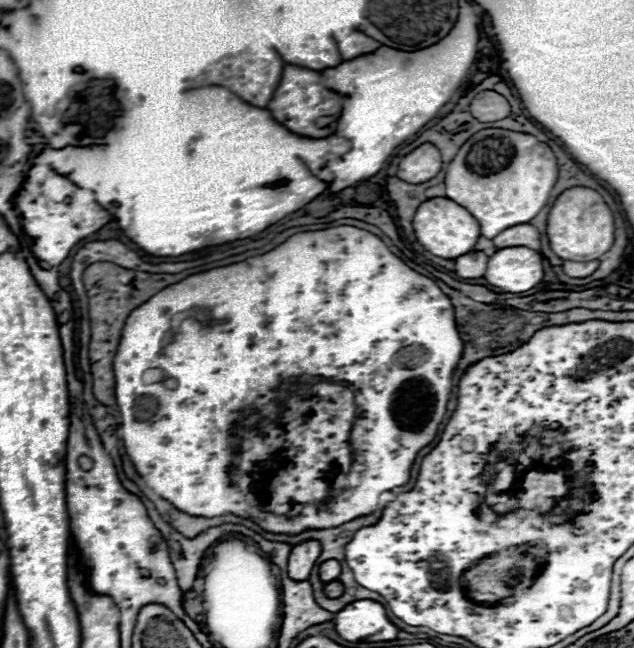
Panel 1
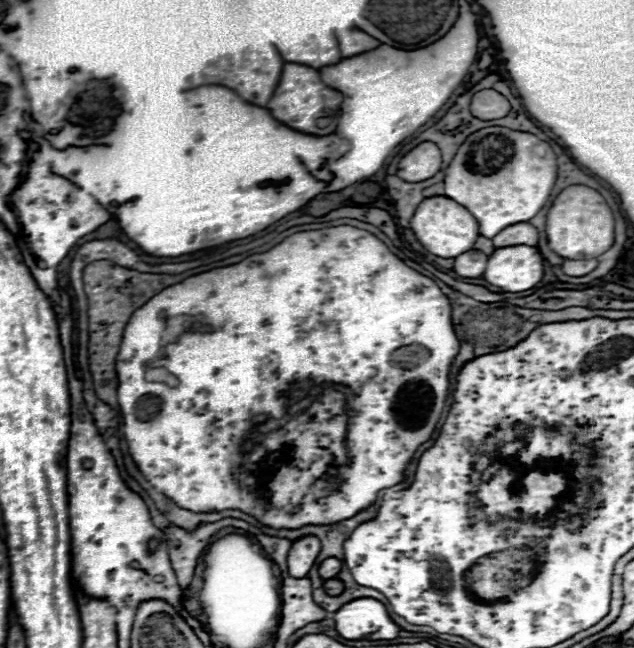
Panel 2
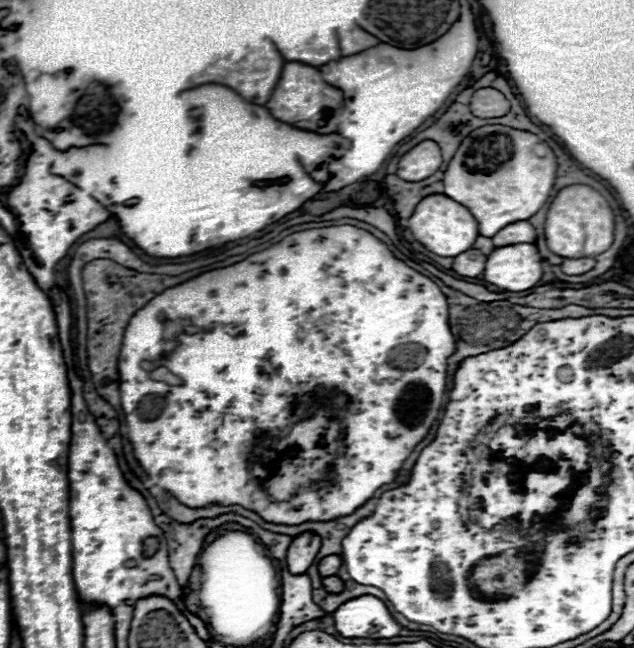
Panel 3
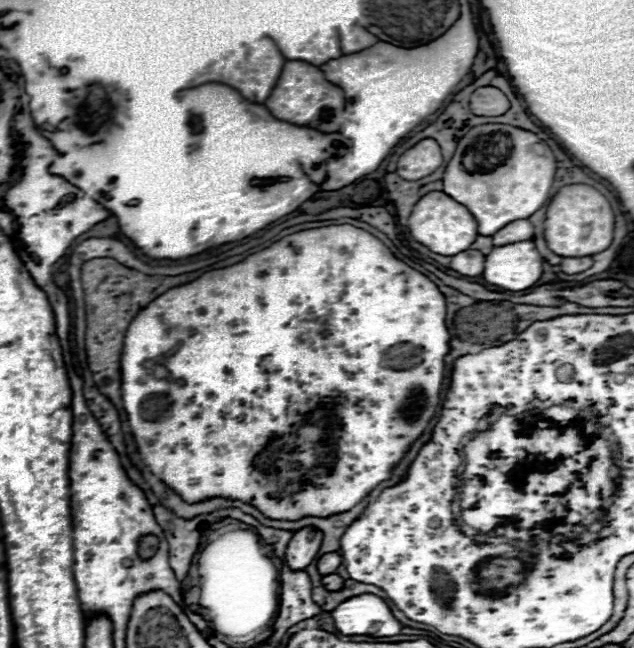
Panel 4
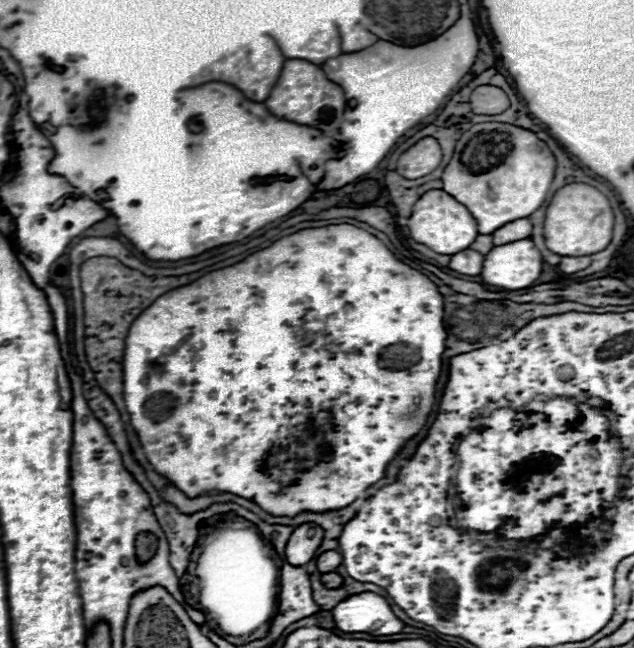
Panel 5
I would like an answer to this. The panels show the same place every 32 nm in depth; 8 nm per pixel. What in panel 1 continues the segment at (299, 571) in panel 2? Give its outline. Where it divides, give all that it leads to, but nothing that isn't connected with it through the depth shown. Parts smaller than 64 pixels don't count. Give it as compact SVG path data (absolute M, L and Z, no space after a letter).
M306 540L296 546L292 546L288 556L288 576L292 580L308 580L312 566L316 564L316 558L320 556L322 548L318 540Z

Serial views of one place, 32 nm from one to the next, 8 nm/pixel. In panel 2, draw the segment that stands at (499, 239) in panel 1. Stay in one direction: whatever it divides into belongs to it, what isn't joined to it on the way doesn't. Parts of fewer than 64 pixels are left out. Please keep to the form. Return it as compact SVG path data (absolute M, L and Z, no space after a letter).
M516 224L512 228L504 228L504 232L498 232L492 238L496 248L506 248L506 246L518 246L518 244L528 244L538 248L538 230L532 224Z

